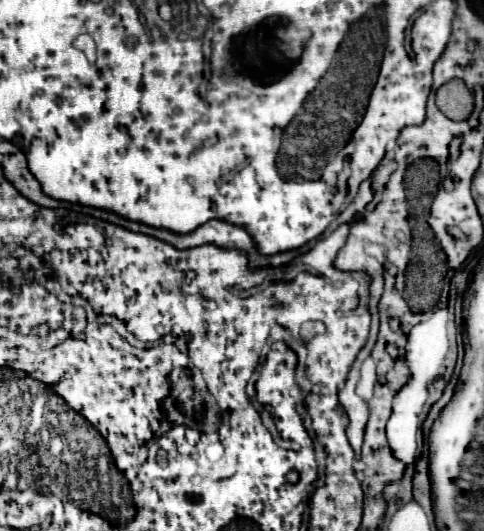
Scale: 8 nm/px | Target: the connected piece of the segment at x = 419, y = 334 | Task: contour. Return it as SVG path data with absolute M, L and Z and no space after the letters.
M438 309L438 311L434 311L434 315L428 321L414 325L412 331L408 333L408 345L406 345L406 359L404 361L410 369L410 375L408 375L404 387L394 395L392 415L390 415L388 425L386 425L386 437L388 437L388 445L392 449L392 455L398 461L402 461L406 467L416 461L416 435L422 427L420 415L422 415L422 409L424 409L426 399L428 399L428 387L438 377L442 377L444 359L450 351L446 321L448 321L446 309Z

